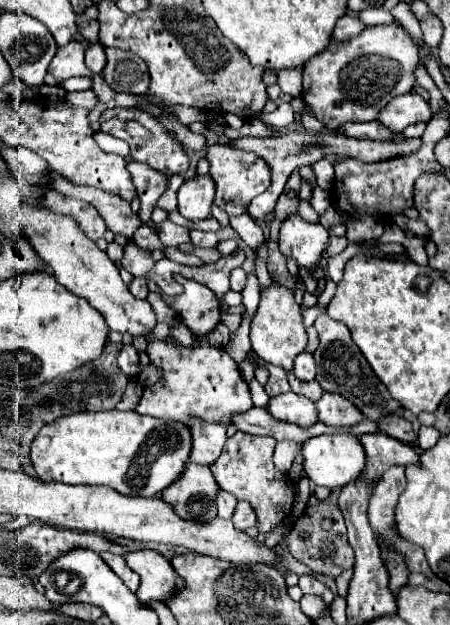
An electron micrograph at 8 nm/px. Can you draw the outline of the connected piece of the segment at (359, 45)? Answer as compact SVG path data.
M399 24L371 26L351 40L333 42L331 48L305 64L301 98L329 130L337 130L347 122L369 122L379 116L379 108L385 108L391 98L415 88L417 66L419 46Z

